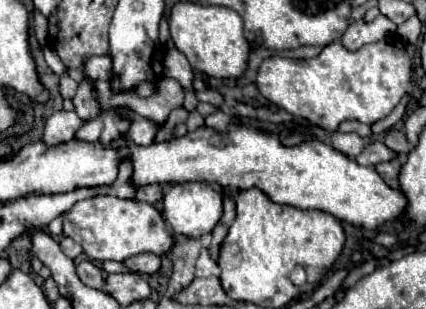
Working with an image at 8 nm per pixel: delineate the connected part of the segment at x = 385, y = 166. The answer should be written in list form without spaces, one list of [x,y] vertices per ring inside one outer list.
[[[392,159],[392,161],[386,161],[386,163],[378,163],[376,165],[376,171],[380,173],[380,177],[392,187],[392,189],[398,189],[400,183],[398,183],[398,175],[400,175],[400,161],[398,159]]]

